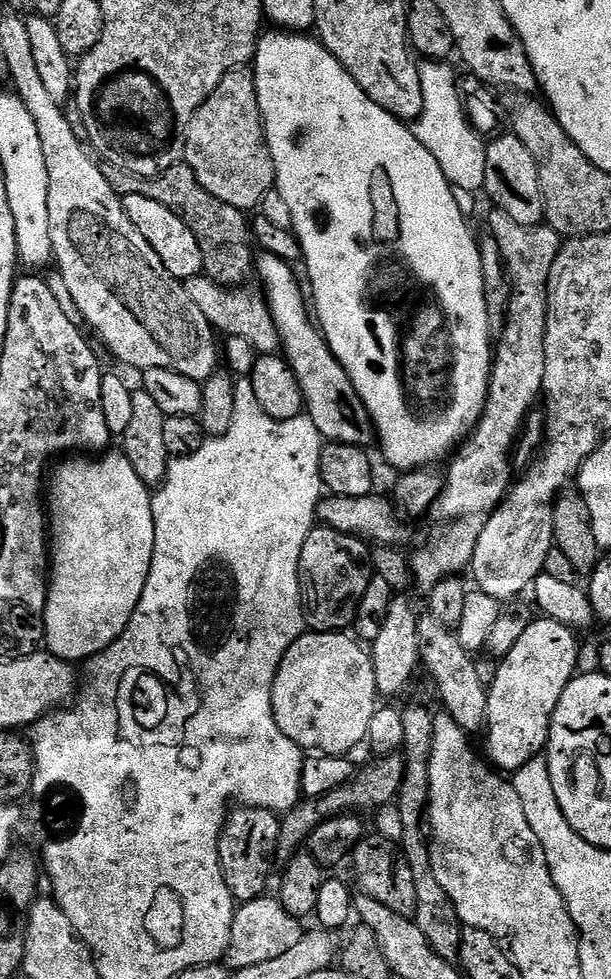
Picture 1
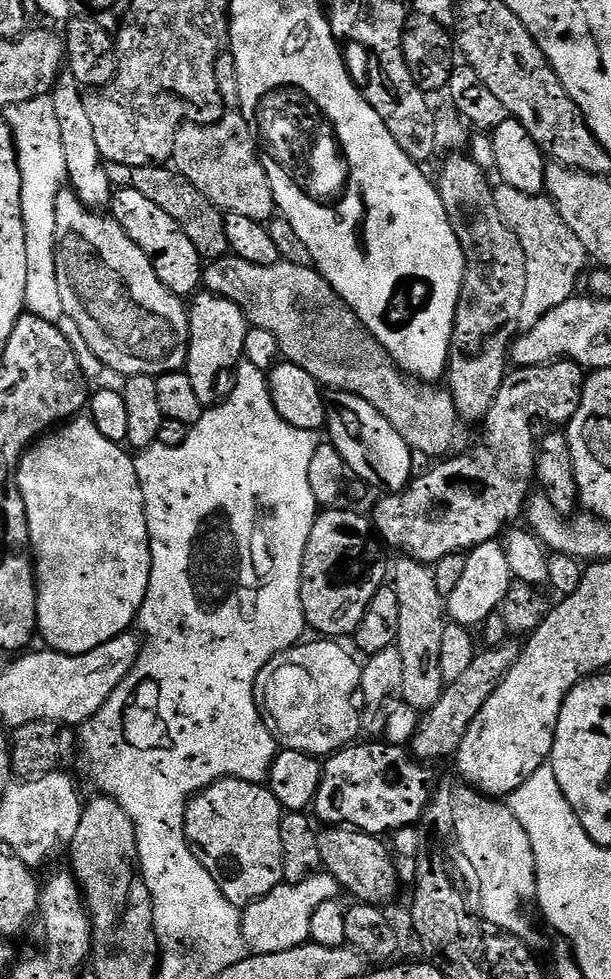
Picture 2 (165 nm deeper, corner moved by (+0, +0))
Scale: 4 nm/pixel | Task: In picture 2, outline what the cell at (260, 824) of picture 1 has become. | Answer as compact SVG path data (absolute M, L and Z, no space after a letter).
M233 774L201 788L188 801L188 839L222 876L224 871L225 881L228 879L236 884L237 890L245 892L248 898L259 898L285 879L282 834L285 815L286 809L280 805L271 787L264 785L263 788L255 779Z

